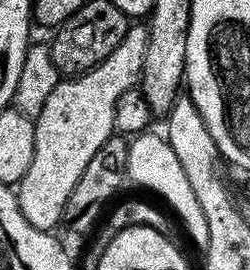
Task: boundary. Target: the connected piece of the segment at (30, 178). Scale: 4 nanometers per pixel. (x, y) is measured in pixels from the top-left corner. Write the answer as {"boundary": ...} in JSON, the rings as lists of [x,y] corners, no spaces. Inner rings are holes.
{"boundary":[[[131,24],[120,47],[116,47],[108,59],[86,73],[60,80],[45,100],[43,110],[34,121],[32,165],[16,187],[21,213],[32,227],[47,231],[59,228],[66,200],[70,198],[72,187],[76,187],[84,167],[88,167],[88,159],[92,159],[92,155],[116,133],[116,99],[140,82],[148,37],[149,31],[145,24]],[[46,184],[54,186],[51,189],[38,189],[38,185]]]}

